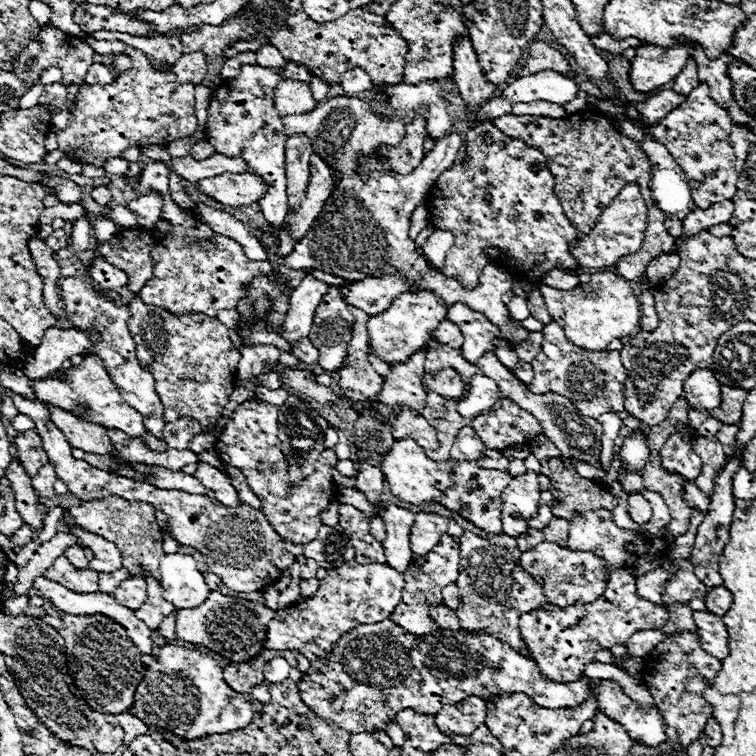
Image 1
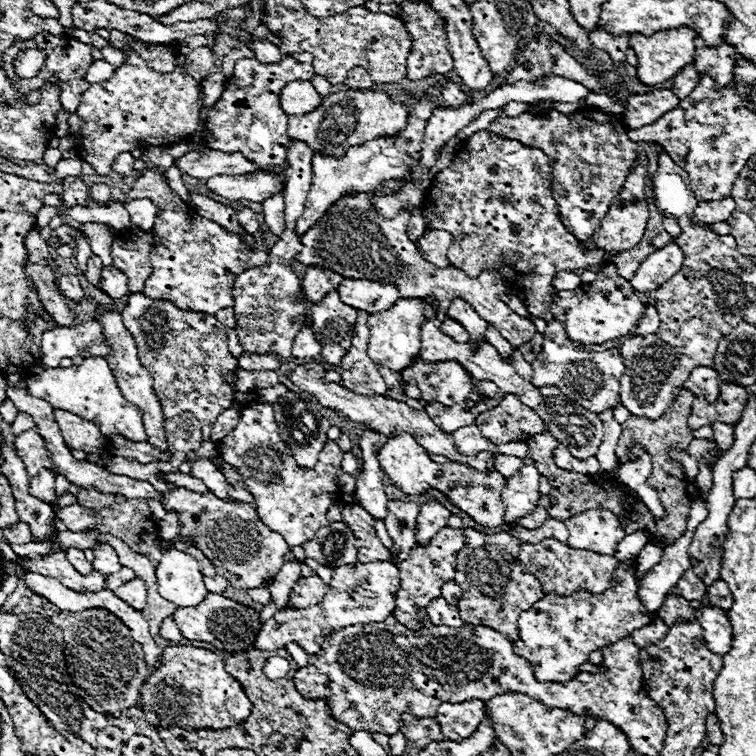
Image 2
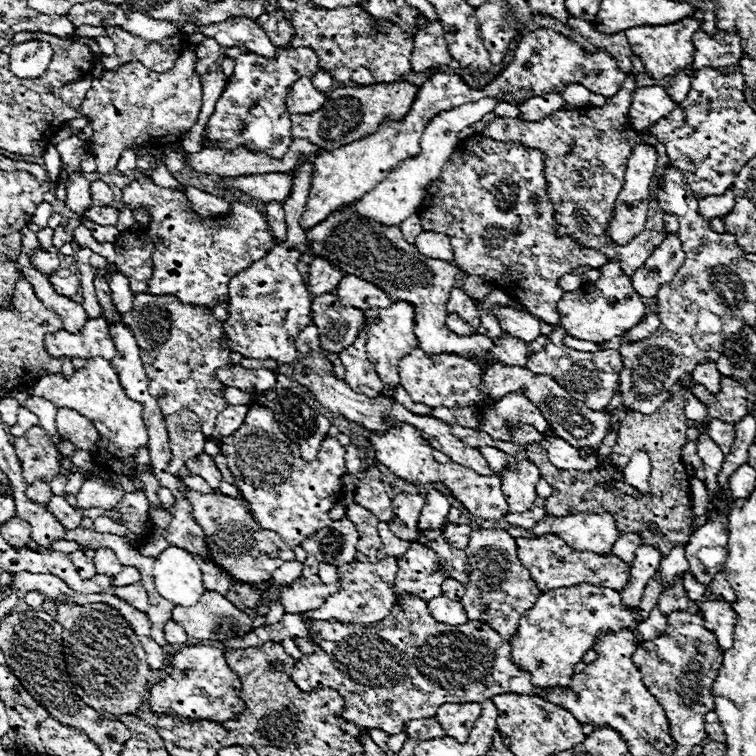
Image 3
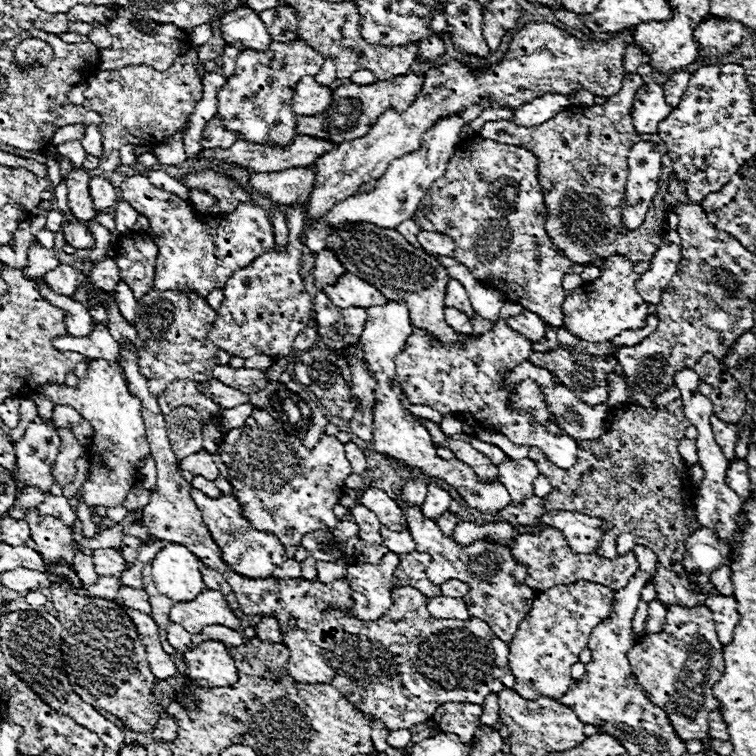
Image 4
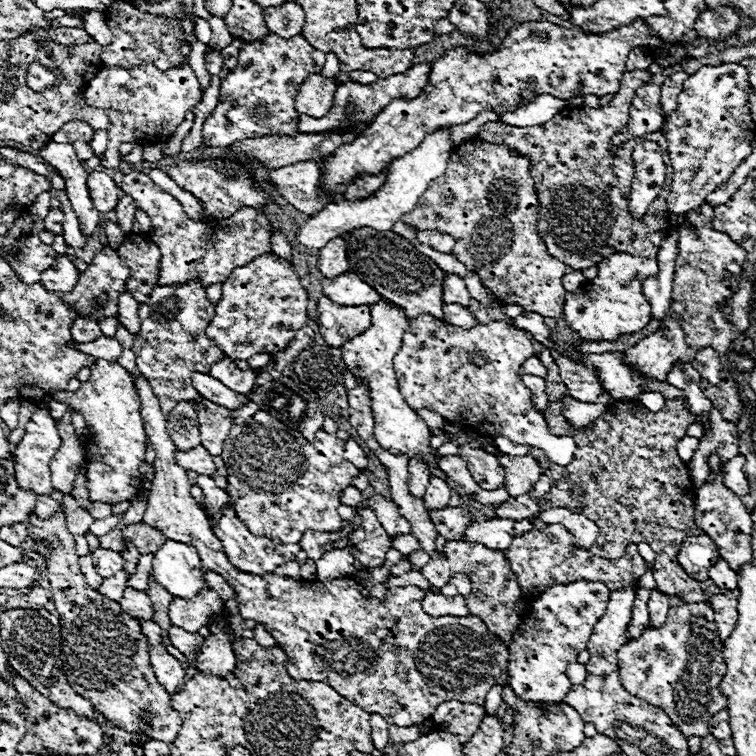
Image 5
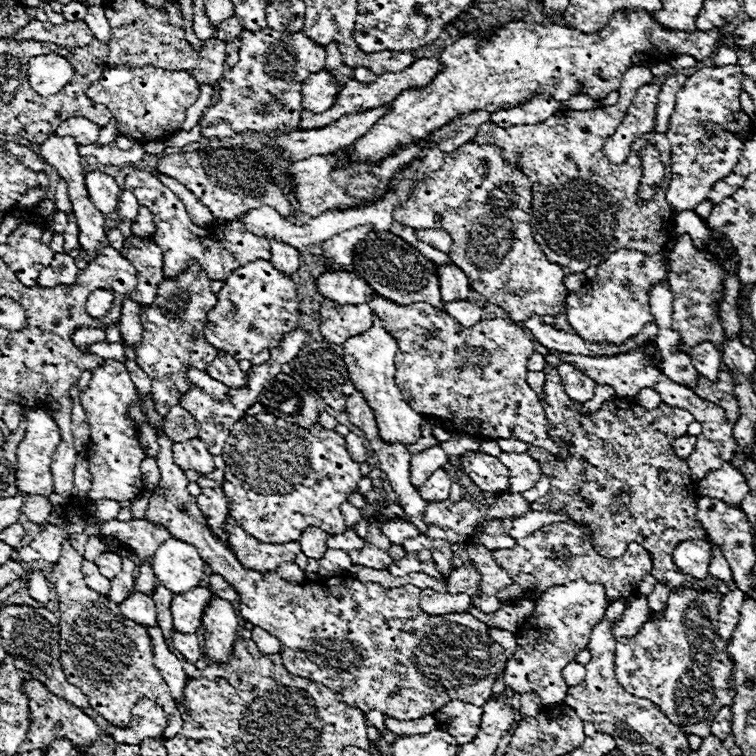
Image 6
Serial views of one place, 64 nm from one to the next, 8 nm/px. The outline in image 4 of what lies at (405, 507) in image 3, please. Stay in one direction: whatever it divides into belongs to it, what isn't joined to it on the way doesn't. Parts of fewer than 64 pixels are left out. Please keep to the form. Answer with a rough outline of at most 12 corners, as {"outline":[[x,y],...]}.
{"outline":[[418,476],[406,480],[402,496],[410,504],[426,498],[426,480]]}

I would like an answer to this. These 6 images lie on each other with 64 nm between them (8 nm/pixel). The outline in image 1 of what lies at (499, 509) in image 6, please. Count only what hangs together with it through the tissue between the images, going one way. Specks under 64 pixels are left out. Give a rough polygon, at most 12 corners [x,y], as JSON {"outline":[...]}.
{"outline":[[540,494],[540,508],[528,528],[542,530],[552,516],[552,494]]}

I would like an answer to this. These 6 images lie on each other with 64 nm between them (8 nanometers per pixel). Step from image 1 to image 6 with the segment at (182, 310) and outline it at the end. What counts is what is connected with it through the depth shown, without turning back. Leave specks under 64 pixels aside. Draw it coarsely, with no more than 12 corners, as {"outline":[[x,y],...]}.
{"outline":[[152,172],[126,176],[154,212],[164,278],[194,258],[210,280],[270,260],[270,242],[240,220],[200,228]]}

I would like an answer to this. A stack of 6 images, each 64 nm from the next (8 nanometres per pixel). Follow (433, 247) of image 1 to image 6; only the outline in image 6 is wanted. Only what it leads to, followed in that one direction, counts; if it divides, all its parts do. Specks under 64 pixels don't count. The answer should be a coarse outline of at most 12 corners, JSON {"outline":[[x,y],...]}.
{"outline":[[442,228],[416,230],[420,242],[448,254],[452,238]]}

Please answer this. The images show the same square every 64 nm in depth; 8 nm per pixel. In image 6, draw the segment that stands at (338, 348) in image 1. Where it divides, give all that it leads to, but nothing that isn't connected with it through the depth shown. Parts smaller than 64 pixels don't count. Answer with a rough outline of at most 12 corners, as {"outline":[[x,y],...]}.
{"outline":[[324,300],[320,334],[332,344],[366,332],[372,308]]}

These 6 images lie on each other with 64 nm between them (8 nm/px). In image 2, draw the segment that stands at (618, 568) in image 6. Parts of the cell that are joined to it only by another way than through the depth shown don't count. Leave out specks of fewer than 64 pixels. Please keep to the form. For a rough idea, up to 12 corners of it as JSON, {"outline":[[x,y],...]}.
{"outline":[[556,538],[520,542],[544,592],[604,592],[618,560]]}

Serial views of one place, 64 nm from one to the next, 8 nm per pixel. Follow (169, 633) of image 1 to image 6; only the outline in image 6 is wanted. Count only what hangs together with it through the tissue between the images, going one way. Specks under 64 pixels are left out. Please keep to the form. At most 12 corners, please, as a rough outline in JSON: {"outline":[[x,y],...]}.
{"outline":[[174,630],[174,646],[190,664],[204,656],[196,634]]}

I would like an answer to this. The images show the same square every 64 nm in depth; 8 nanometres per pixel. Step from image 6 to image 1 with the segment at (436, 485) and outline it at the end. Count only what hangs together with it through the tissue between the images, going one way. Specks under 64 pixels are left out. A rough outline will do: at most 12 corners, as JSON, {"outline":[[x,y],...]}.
{"outline":[[418,512],[410,534],[412,554],[422,556],[440,540],[448,518]]}

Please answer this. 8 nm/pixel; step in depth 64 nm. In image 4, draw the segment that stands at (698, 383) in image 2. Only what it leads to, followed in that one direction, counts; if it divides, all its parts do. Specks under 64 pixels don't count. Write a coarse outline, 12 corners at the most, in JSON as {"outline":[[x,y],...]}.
{"outline":[[710,352],[694,370],[700,380],[718,388],[722,364]]}

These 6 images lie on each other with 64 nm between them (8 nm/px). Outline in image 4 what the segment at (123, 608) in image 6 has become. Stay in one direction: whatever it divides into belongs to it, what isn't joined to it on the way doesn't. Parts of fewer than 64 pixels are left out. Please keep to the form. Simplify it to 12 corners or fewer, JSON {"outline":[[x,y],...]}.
{"outline":[[122,586],[118,602],[142,614],[150,614],[144,590]]}

